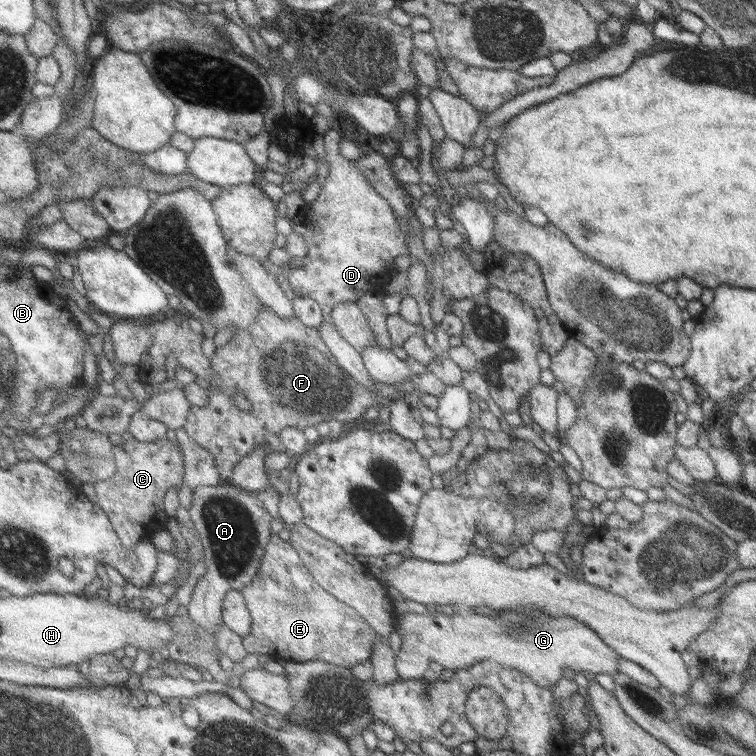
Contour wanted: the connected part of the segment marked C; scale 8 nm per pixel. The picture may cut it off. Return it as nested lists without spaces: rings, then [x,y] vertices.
[[[133,438],[117,444],[113,451],[115,451],[115,466],[117,467],[115,476],[99,481],[93,486],[98,497],[97,504],[108,514],[123,546],[131,550],[131,547],[137,546],[141,540],[149,538],[169,524],[170,518],[165,513],[163,500],[165,500],[167,490],[176,487],[180,490],[185,484],[185,456],[181,452],[181,444],[178,441],[172,443],[167,438],[155,442],[139,442]]]

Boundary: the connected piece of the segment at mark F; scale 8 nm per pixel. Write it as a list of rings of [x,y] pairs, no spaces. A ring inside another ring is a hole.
[[[263,304],[260,316],[253,325],[247,330],[237,331],[229,342],[214,351],[211,356],[211,369],[218,384],[209,385],[209,403],[206,407],[193,406],[183,429],[198,445],[203,445],[203,448],[211,452],[224,483],[233,475],[233,469],[259,445],[263,445],[265,449],[271,449],[271,452],[288,452],[285,444],[281,442],[281,431],[287,427],[304,431],[309,426],[317,426],[331,419],[356,425],[360,421],[365,421],[367,408],[371,406],[376,408],[377,404],[381,407],[385,400],[393,401],[395,394],[412,393],[415,390],[420,394],[429,394],[438,398],[446,388],[429,372],[413,375],[400,384],[374,382],[374,388],[363,386],[336,364],[332,351],[321,338],[321,332],[317,328],[301,323],[296,317],[280,318]],[[235,392],[245,394],[245,398],[251,402],[253,409],[249,411],[241,409],[237,402],[233,401]]]

